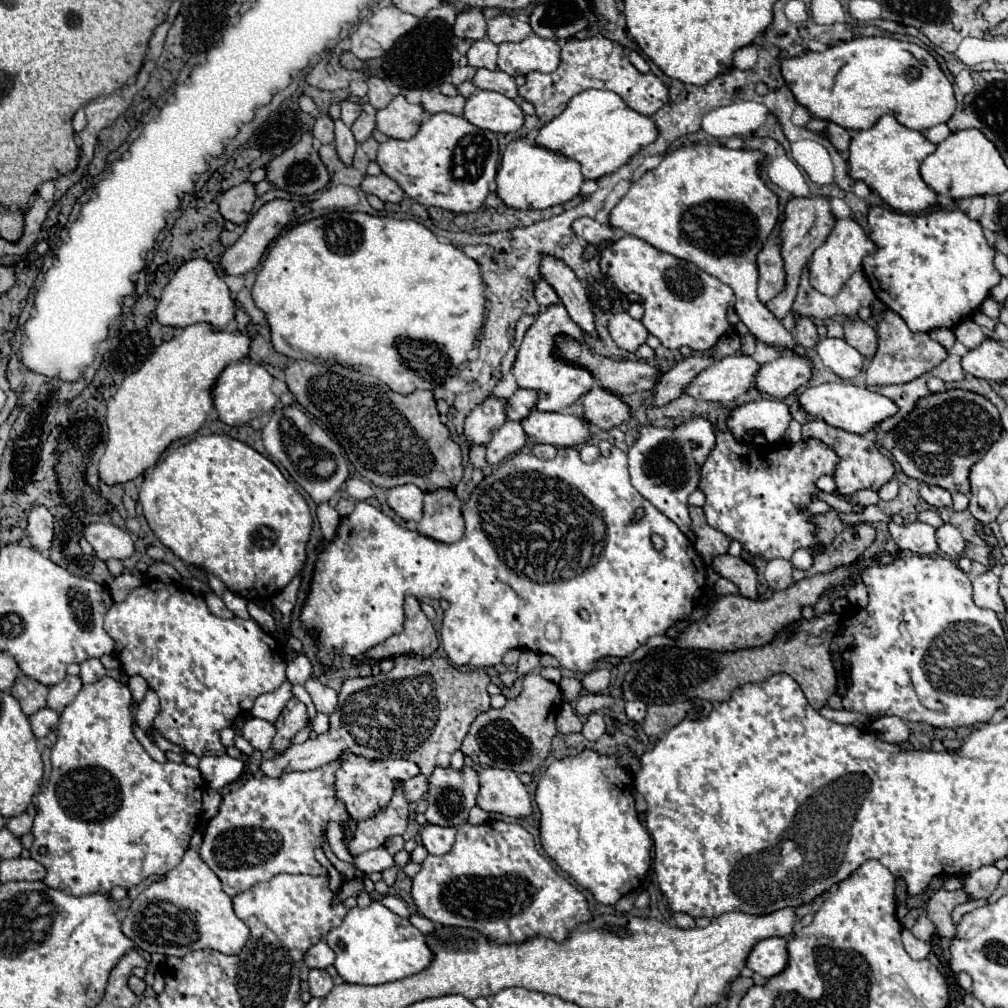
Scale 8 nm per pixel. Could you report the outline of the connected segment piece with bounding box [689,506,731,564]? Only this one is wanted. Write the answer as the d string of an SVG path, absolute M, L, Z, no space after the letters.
M689 506L689 516L691 516L691 530L697 536L695 548L703 556L703 560L709 564L713 556L725 554L727 548L729 548L729 544L731 544L731 538L729 536L723 536L723 532L715 530L715 528L711 528L705 522L705 516L703 516L703 510L701 508Z

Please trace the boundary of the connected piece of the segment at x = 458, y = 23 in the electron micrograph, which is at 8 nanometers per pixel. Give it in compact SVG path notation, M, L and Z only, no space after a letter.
M469 8L469 10L463 10L457 20L455 20L455 26L453 26L453 32L455 36L459 38L467 38L467 40L481 40L487 32L487 22L485 22L485 16L479 8Z

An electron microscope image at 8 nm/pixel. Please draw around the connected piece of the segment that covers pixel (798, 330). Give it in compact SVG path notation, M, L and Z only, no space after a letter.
M801 318L799 320L799 324L795 326L795 330L793 330L793 336L799 340L799 344L803 346L803 348L813 348L813 346L817 346L817 342L819 342L819 336L817 336L817 328L815 328L815 324L809 320L809 318Z

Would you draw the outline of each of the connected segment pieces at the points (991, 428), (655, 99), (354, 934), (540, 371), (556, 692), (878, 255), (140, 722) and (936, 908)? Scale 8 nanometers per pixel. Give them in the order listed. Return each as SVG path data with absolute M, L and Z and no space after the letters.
M949 390L919 400L915 412L885 436L883 448L893 454L909 478L947 488L951 494L969 494L971 466L985 456L999 436L999 412L987 398L967 390Z
M605 36L567 40L567 44L561 50L561 64L555 72L551 72L551 74L529 72L525 78L527 78L527 82L519 88L519 94L525 100L533 102L537 116L545 124L551 122L553 118L557 118L567 108L569 100L575 94L579 94L583 90L591 90L591 88L617 92L619 96L623 96L623 100L627 100L627 104L631 108L635 108L637 112L643 112L645 116L655 114L669 100L669 92L667 92L667 86L663 84L663 80L651 72L649 74L639 72L629 62L625 48L619 42L613 42Z
M371 902L367 908L351 908L339 928L327 934L327 944L337 954L335 968L345 982L351 984L385 984L425 970L433 952L425 936L405 918L397 916L381 902Z
M559 302L559 304L551 304L549 308L545 308L545 312L541 312L537 316L537 320L531 324L531 328L527 330L527 334L521 342L521 348L519 348L515 366L513 366L517 384L521 388L535 388L541 398L539 408L545 412L561 412L565 406L573 404L579 396L587 394L595 384L595 378L587 368L571 364L567 360L555 356L555 336L561 336L561 334L569 336L577 342L583 342L585 332L577 322L571 320L565 306Z
M527 674L523 678L523 690L517 698L509 700L503 708L481 712L461 746L461 752L481 766L489 768L509 768L517 774L537 772L551 752L551 740L557 734L555 718L563 704L561 690L555 682L545 680L541 674Z
M889 208L869 210L871 240L877 244L877 252L863 260L863 272L869 278L877 298L899 312L913 332L929 332L935 328L955 328L963 318L969 318L979 310L991 288L999 284L1001 274L993 266L995 250L987 244L983 228L977 220L971 220L961 210L937 210L927 214L899 214Z
M153 688L147 690L145 694L145 700L141 702L139 706L139 712L137 712L137 726L143 728L151 738L153 738L153 720L159 712L159 696Z
M937 890L929 904L927 904L927 916L931 918L931 922L935 924L937 928L937 934L939 936L945 936L945 938L955 938L957 930L955 930L955 924L951 920L951 912L957 904L961 902L967 902L969 896L965 890L955 890L955 892L947 892L947 890Z

